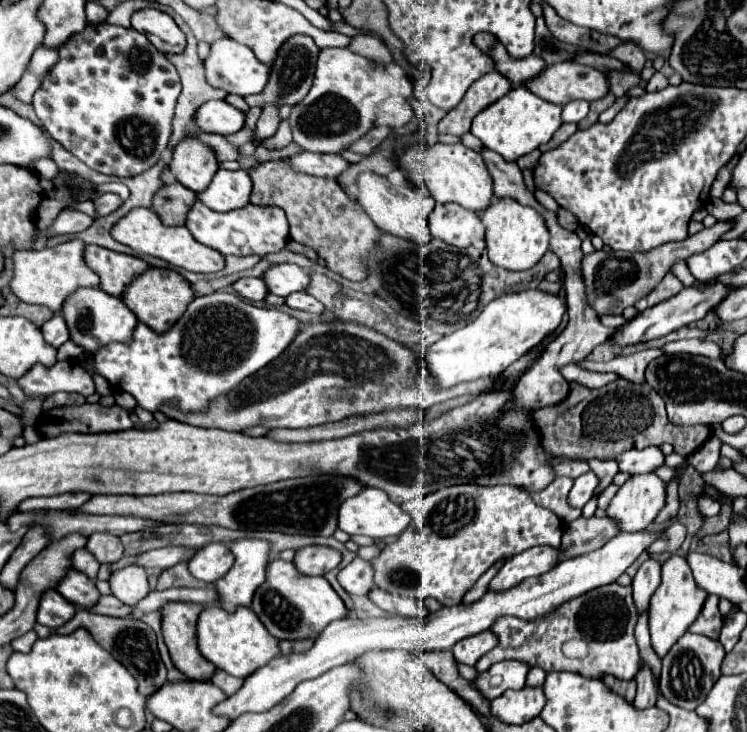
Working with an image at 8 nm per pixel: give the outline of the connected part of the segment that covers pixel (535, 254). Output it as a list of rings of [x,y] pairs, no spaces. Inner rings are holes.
[[[494,199],[494,203],[480,211],[480,219],[486,225],[486,245],[488,257],[494,265],[508,271],[526,271],[532,269],[544,253],[550,249],[550,233],[544,225],[544,219],[534,213],[532,207],[524,207],[512,199]]]

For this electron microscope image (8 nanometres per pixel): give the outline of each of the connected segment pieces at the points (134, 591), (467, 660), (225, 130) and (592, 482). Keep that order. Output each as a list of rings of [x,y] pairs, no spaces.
[[[126,565],[124,569],[112,573],[110,585],[112,585],[112,595],[126,605],[136,605],[150,591],[146,571],[134,565]]]
[[[488,631],[488,633],[478,633],[474,637],[466,637],[466,639],[458,641],[452,647],[452,651],[454,651],[454,657],[458,663],[474,665],[484,653],[490,651],[492,645],[496,645],[496,635],[492,631]]]
[[[206,101],[196,113],[196,125],[200,131],[230,135],[244,127],[246,115],[240,109],[234,109],[226,101]]]
[[[588,471],[586,475],[580,475],[576,481],[574,481],[574,487],[570,490],[567,502],[571,507],[582,509],[588,499],[592,497],[592,491],[596,489],[598,485],[598,477]]]

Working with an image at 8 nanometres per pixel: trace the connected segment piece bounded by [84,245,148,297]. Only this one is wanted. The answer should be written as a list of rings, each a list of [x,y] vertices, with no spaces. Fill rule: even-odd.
[[[86,245],[84,261],[100,277],[100,289],[114,297],[120,297],[124,287],[138,273],[148,269],[148,263],[138,257],[116,253],[98,245]]]

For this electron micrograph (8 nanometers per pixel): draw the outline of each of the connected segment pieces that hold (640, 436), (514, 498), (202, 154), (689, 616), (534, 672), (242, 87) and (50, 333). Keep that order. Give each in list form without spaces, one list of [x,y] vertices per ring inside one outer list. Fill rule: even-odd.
[[[624,379],[608,383],[600,389],[588,389],[578,383],[570,383],[566,401],[536,409],[534,419],[538,421],[538,429],[544,437],[542,445],[546,447],[546,451],[570,459],[610,459],[612,455],[624,453],[634,447],[644,449],[660,443],[672,443],[674,453],[688,457],[712,435],[710,425],[672,425],[666,417],[662,397],[652,391],[648,383],[636,385]]]
[[[452,485],[436,493],[424,495],[420,499],[408,501],[402,505],[402,509],[408,509],[412,521],[394,543],[386,545],[380,551],[380,555],[370,561],[374,569],[374,585],[382,591],[418,601],[434,597],[444,605],[458,605],[464,593],[496,561],[508,559],[534,545],[550,545],[556,549],[564,533],[564,523],[556,517],[556,513],[536,505],[526,491],[520,491],[518,487],[510,485],[496,485],[496,487]]]
[[[184,137],[172,151],[170,171],[184,187],[202,193],[218,171],[216,153],[206,143],[194,137]]]
[[[674,555],[674,557],[670,557],[662,565],[662,583],[660,583],[658,591],[654,593],[654,597],[650,601],[650,615],[648,615],[652,647],[654,647],[654,651],[656,651],[656,655],[660,659],[688,631],[688,627],[692,625],[692,621],[698,619],[698,613],[702,611],[702,605],[704,605],[706,597],[708,597],[708,593],[694,583],[692,569],[688,567],[688,563],[686,563],[684,557]]]
[[[532,667],[530,673],[528,673],[528,681],[526,681],[525,686],[536,687],[536,685],[542,685],[542,681],[546,681],[546,671],[538,669],[538,667]]]
[[[224,37],[212,45],[210,57],[206,59],[204,67],[206,67],[206,79],[210,81],[212,87],[218,87],[228,93],[242,95],[242,97],[252,95],[252,93],[260,93],[268,81],[268,71],[270,71],[270,67],[266,63],[256,59],[256,55],[250,47],[236,43],[230,37]]]
[[[56,313],[50,321],[46,321],[46,323],[42,325],[42,335],[44,335],[44,339],[46,339],[52,347],[56,347],[56,349],[70,339],[70,337],[68,337],[68,327],[66,327],[64,319],[62,319],[58,313]]]

